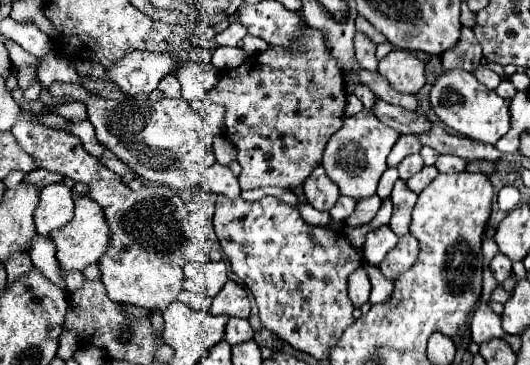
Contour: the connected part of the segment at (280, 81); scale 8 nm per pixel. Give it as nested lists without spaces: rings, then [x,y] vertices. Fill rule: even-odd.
[[[305,28],[303,38],[293,42],[291,50],[271,46],[261,54],[261,64],[247,62],[237,70],[229,72],[229,78],[221,78],[215,90],[209,94],[211,102],[225,106],[225,126],[227,140],[237,148],[237,162],[241,164],[239,182],[243,190],[259,186],[279,186],[295,188],[305,182],[305,178],[321,164],[321,154],[327,140],[343,126],[345,116],[345,78],[337,68],[335,58],[325,48],[325,38],[315,28]]]

